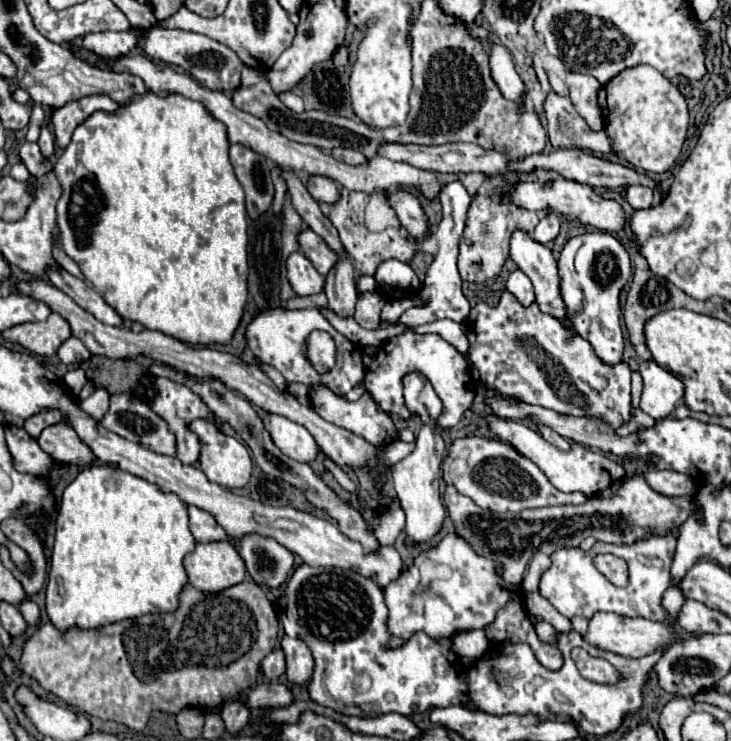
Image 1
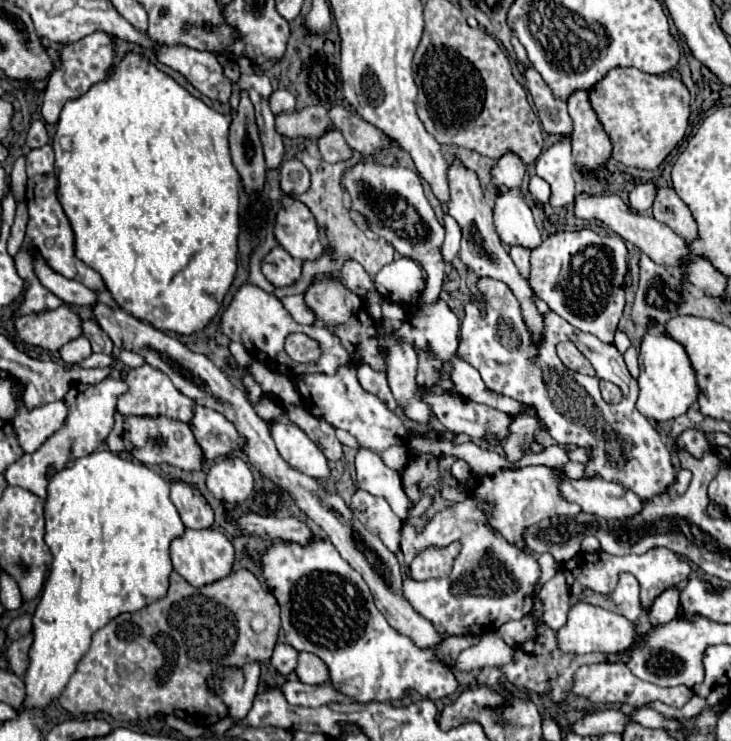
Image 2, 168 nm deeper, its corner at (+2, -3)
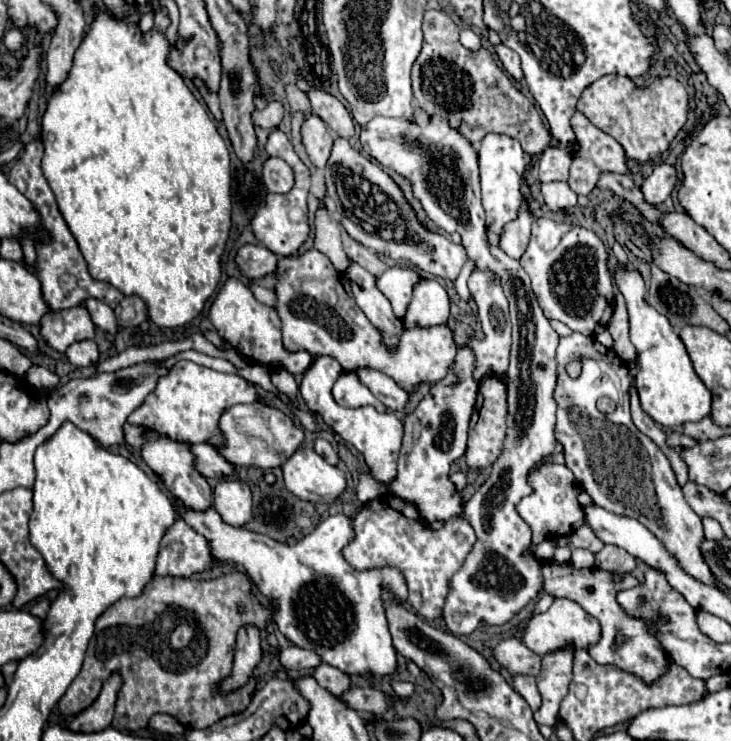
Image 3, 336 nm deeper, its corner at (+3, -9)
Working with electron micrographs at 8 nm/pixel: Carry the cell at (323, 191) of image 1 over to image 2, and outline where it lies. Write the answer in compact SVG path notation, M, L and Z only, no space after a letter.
M292 158L282 164L282 190L294 192L294 194L304 194L310 188L310 172L306 166Z

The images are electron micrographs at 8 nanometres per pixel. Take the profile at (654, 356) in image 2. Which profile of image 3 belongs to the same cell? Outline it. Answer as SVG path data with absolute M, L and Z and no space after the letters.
M619 266L613 274L617 290L623 294L629 312L629 334L637 348L637 378L635 386L643 410L661 426L673 428L685 422L699 422L711 414L711 392L699 380L689 360L683 340L673 332L667 316L647 304L647 288L639 270Z

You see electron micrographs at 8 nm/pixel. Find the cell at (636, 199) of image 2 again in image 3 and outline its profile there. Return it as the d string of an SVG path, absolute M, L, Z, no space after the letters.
M659 164L653 168L653 172L645 178L641 192L649 204L661 204L675 188L677 184L677 170L671 164Z

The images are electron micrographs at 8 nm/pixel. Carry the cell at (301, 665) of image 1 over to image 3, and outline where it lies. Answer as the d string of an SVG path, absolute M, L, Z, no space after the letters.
M321 664L319 668L315 668L313 676L315 676L315 680L317 680L323 688L327 688L329 692L335 692L337 696L345 694L345 692L351 688L351 678L349 678L345 672L337 670L337 668L329 666L329 664Z

